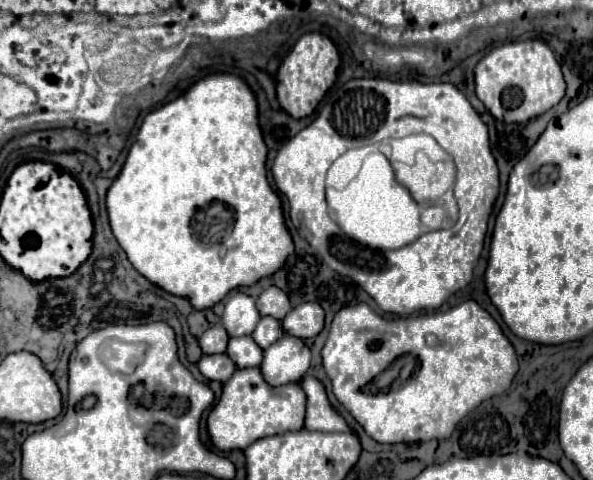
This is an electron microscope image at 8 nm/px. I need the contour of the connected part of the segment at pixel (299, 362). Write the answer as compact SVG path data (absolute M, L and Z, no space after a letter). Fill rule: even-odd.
M283 336L265 350L261 372L271 386L299 382L311 362L311 350L301 338Z

